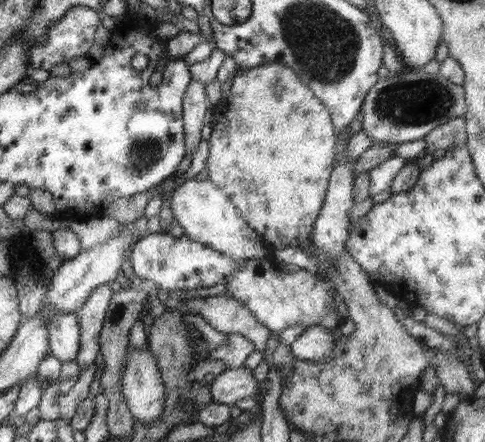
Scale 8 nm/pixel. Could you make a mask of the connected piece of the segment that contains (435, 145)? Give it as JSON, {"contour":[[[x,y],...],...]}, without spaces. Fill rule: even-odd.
{"contour":[[[458,116],[446,124],[436,127],[434,131],[426,135],[426,152],[435,150],[452,150],[464,147],[467,144],[467,120],[464,116]]]}

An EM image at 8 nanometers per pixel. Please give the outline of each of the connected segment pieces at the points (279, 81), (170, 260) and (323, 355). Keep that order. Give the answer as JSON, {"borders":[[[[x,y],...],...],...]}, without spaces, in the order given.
{"borders":[[[[266,63],[250,70],[242,70],[238,78],[234,80],[233,90],[228,92],[228,96],[223,99],[224,101],[220,100],[215,105],[213,112],[216,124],[214,124],[210,139],[208,139],[210,150],[205,165],[206,170],[208,170],[208,178],[231,198],[232,204],[235,204],[236,208],[239,209],[239,214],[269,242],[273,250],[300,248],[303,245],[310,245],[315,220],[319,218],[320,211],[323,208],[328,184],[330,183],[332,166],[336,162],[334,146],[338,146],[336,144],[336,132],[334,132],[335,126],[332,126],[333,120],[330,120],[331,112],[328,112],[327,105],[315,95],[315,92],[308,87],[308,84],[304,83],[304,80],[300,79],[299,73],[282,63]]],[[[179,232],[164,235],[163,233],[147,233],[138,240],[128,255],[136,278],[154,281],[159,289],[169,292],[176,289],[201,289],[224,284],[241,264],[250,259],[234,259],[223,256],[215,249],[201,244],[200,241],[188,239]]],[[[322,325],[309,326],[290,345],[293,355],[300,360],[326,361],[335,346],[334,331]]]]}

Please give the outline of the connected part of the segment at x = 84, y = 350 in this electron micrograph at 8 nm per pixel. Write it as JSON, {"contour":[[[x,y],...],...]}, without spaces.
{"contour":[[[110,283],[94,289],[86,303],[77,311],[79,323],[82,325],[82,346],[77,356],[80,370],[97,363],[100,357],[100,330],[110,305],[113,290]]]}

